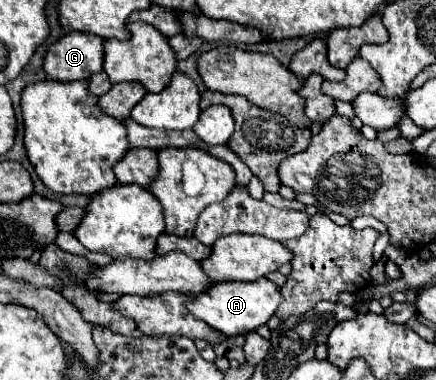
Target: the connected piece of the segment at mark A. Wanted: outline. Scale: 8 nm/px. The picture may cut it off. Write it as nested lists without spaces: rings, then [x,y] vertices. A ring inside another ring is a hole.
[[[261,277],[257,281],[245,283],[245,281],[225,281],[215,283],[205,293],[191,297],[187,303],[187,309],[213,329],[233,337],[233,335],[245,335],[249,331],[255,331],[261,325],[267,325],[267,321],[273,317],[277,307],[281,305],[281,291],[279,287],[269,281],[267,277]]]

